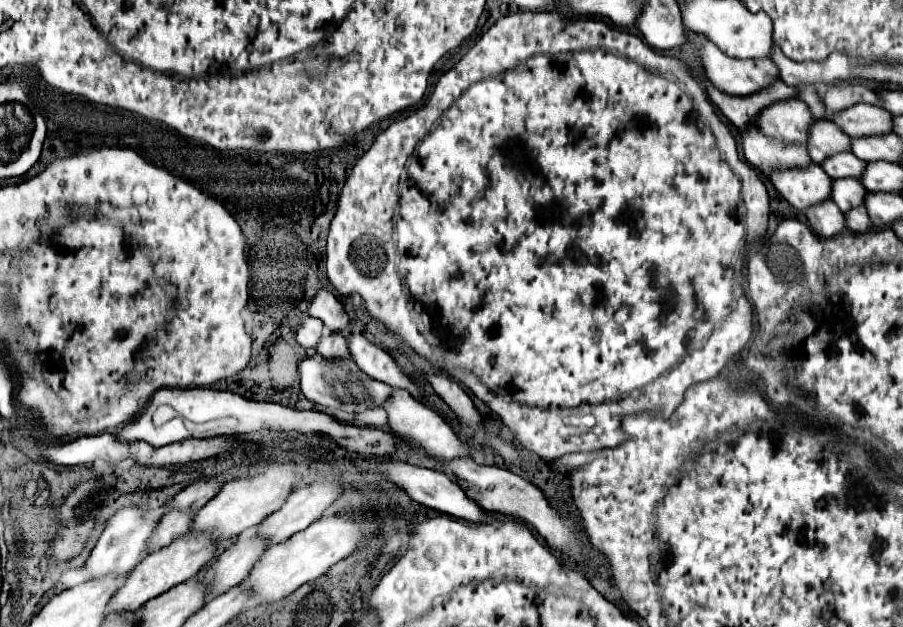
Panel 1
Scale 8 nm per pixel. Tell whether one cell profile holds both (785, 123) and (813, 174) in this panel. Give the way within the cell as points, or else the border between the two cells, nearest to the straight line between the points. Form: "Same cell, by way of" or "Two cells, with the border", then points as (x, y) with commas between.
Two cells, with the border (768, 178), (770, 174), (770, 169), (773, 169), (774, 167), (786, 169), (798, 168), (805, 167), (806, 165), (812, 163)

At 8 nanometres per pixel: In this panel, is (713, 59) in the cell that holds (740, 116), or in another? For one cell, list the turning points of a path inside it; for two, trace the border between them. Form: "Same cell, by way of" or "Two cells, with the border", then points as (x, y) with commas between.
Two cells, with the border (704, 76), (709, 78), (719, 90), (737, 96), (746, 96), (747, 94), (759, 92), (759, 90), (771, 84), (774, 79), (779, 78)

